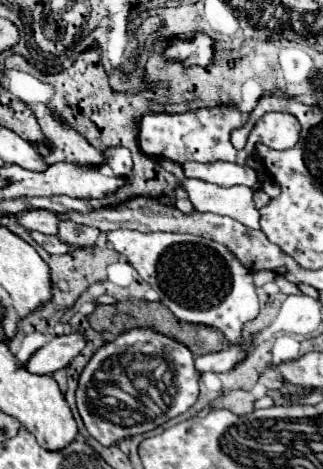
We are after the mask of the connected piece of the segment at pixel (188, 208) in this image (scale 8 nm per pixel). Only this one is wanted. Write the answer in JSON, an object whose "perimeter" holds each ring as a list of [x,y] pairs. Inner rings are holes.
{"perimeter":[[[178,189],[178,191],[172,195],[172,201],[174,201],[174,207],[180,209],[182,213],[186,213],[186,215],[190,215],[190,213],[194,211],[194,207],[192,207],[188,195],[186,195],[182,189]]]}

